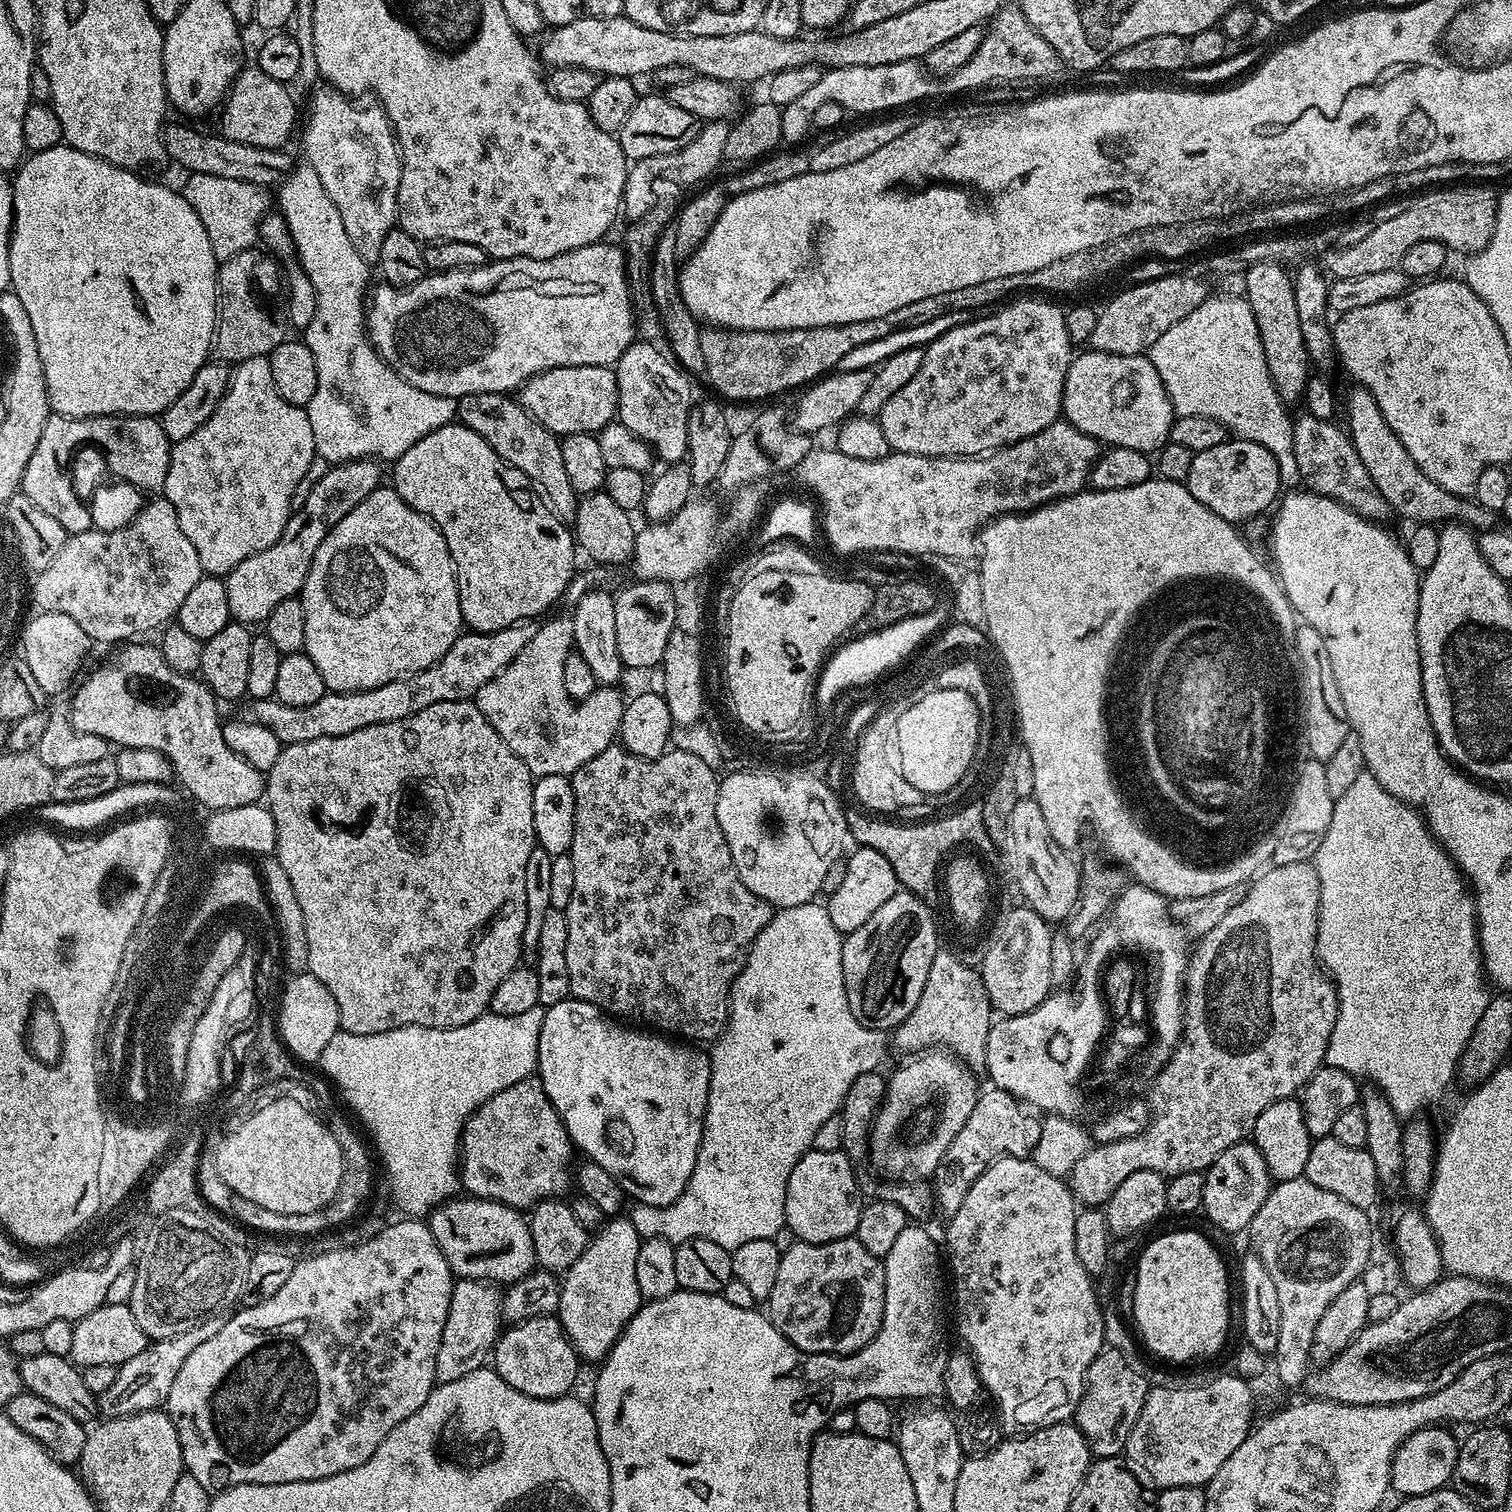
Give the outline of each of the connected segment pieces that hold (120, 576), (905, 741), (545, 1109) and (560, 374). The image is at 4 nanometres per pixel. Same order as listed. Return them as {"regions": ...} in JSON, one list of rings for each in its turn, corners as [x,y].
{"regions":[[[[152,498],[143,505],[135,518],[128,525],[122,526],[121,529],[110,530],[109,532],[89,530],[71,533],[67,542],[62,546],[62,550],[58,550],[54,562],[50,562],[50,566],[46,566],[46,570],[41,571],[37,585],[37,599],[42,612],[57,612],[58,614],[66,614],[69,618],[74,618],[74,621],[82,626],[82,630],[89,635],[92,642],[101,640],[104,644],[116,646],[121,642],[143,637],[140,636],[143,632],[154,631],[153,633],[155,633],[157,630],[163,629],[175,617],[176,611],[179,610],[182,601],[186,598],[186,594],[190,594],[190,590],[194,590],[194,585],[199,582],[201,575],[198,553],[194,551],[194,545],[190,542],[190,538],[186,538],[186,534],[182,534],[182,526],[178,526],[178,514],[174,514],[174,506],[170,506],[170,502],[166,499]]],[[[942,689],[926,694],[898,718],[898,754],[906,782],[926,794],[939,794],[955,787],[966,774],[981,735],[978,706],[970,694]]],[[[530,1075],[522,1082],[514,1082],[514,1086],[506,1086],[506,1090],[494,1094],[494,1098],[484,1103],[466,1122],[460,1135],[460,1182],[469,1197],[497,1200],[511,1208],[531,1210],[541,1200],[563,1197],[568,1184],[570,1188],[570,1173],[574,1168],[572,1152],[574,1145],[558,1110],[554,1110],[539,1078]]],[[[603,364],[562,366],[534,374],[525,384],[520,385],[518,399],[520,405],[535,420],[542,422],[542,426],[546,426],[546,430],[561,438],[579,432],[599,434],[618,416],[616,374],[611,367]]]]}

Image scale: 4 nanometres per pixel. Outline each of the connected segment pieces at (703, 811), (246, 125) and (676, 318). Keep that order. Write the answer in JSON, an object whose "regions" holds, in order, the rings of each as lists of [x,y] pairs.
{"regions":[[[[614,742],[602,750],[602,754],[590,758],[586,766],[572,773],[570,779],[574,790],[574,842],[570,853],[574,862],[574,894],[570,894],[570,902],[563,913],[566,918],[566,971],[570,974],[571,995],[598,1006],[609,1017],[636,1026],[644,1025],[660,1034],[671,1034],[688,1042],[715,1041],[728,1022],[728,995],[732,993],[732,983],[744,969],[752,943],[766,922],[770,922],[774,911],[771,904],[758,898],[758,894],[738,878],[738,870],[730,858],[730,846],[722,834],[722,826],[718,826],[716,807],[720,780],[717,769],[702,762],[702,758],[697,758],[691,751],[669,750],[651,760],[638,758],[627,752],[623,744]]],[[[244,66],[232,81],[232,87],[222,101],[218,132],[227,140],[242,142],[246,146],[283,149],[284,143],[291,138],[292,131],[294,136],[298,128],[296,108],[298,102],[290,98],[287,84],[278,82],[278,78],[262,74],[260,68]]],[[[670,221],[666,224],[662,234],[658,238],[653,255],[651,256],[650,294],[656,306],[658,316],[664,326],[664,334],[668,342],[667,349],[672,358],[691,377],[705,377],[706,360],[703,357],[700,345],[701,327],[699,321],[685,304],[682,298],[679,281],[680,260],[677,254],[677,243],[675,241],[678,224]]]]}

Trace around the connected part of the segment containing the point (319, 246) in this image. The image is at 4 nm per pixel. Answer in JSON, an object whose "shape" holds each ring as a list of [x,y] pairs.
{"shape":[[[297,163],[280,181],[278,191],[278,211],[290,226],[296,256],[310,282],[314,282],[316,295],[314,318],[311,319],[310,326],[303,329],[302,339],[310,346],[310,354],[314,354],[314,366],[318,366],[318,390],[314,390],[314,396],[306,406],[317,455],[329,464],[362,459],[394,462],[426,434],[453,423],[458,414],[456,400],[453,397],[430,394],[427,390],[418,390],[418,386],[410,386],[406,378],[398,375],[376,353],[366,327],[366,293],[370,288],[370,266],[358,255],[358,250],[354,250],[350,237],[346,234],[346,226],[342,226],[342,214],[338,214],[338,206],[330,202],[330,194],[326,194],[318,174],[314,174],[308,163]]]}

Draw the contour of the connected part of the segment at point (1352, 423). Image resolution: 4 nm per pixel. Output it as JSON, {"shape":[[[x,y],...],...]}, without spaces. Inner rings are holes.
{"shape":[[[1352,386],[1348,392],[1348,401],[1343,401],[1342,412],[1348,415],[1346,431],[1354,442],[1354,450],[1358,450],[1358,458],[1362,458],[1362,466],[1370,473],[1374,486],[1382,493],[1382,498],[1390,502],[1393,513],[1404,520],[1412,520],[1416,524],[1443,525],[1445,522],[1466,524],[1473,530],[1487,530],[1497,527],[1497,513],[1486,510],[1486,506],[1477,504],[1475,499],[1467,496],[1455,496],[1450,490],[1442,490],[1438,482],[1426,478],[1422,470],[1410,458],[1410,450],[1398,442],[1398,434],[1390,430],[1390,422],[1382,418],[1382,410],[1378,410],[1378,402],[1370,390]]]}

